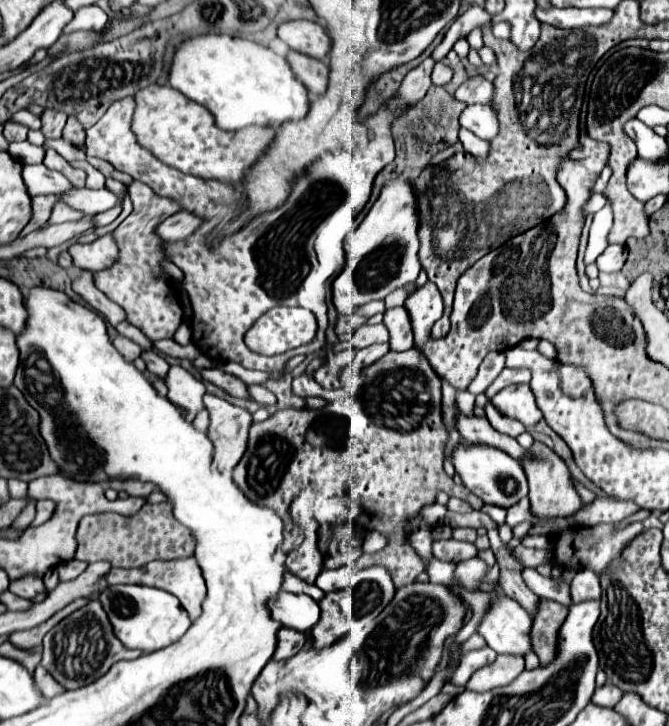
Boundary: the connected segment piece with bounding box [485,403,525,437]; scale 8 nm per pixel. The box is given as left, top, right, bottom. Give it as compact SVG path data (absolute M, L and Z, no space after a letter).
M491 403L485 405L485 413L487 413L487 419L489 423L499 431L499 433L505 433L505 435L511 435L511 437L517 437L519 433L525 431L525 427L517 421L517 419L507 419L505 415L501 415Z

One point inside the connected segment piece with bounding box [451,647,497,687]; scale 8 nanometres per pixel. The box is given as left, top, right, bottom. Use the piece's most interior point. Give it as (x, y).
(475, 660)

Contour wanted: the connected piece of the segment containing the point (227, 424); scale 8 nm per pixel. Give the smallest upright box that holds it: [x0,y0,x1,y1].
[203,393,251,471]

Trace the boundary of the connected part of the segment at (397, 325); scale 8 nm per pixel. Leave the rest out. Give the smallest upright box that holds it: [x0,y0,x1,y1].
[383,307,413,351]

